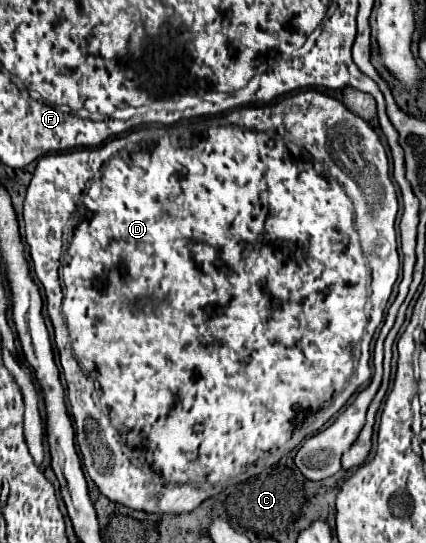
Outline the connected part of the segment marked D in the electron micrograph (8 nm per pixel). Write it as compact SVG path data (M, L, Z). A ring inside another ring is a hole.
M312 89L288 95L262 107L240 107L238 111L218 115L218 119L178 121L174 125L154 129L154 139L156 141L152 141L152 127L144 127L96 149L44 155L38 161L34 177L28 185L24 199L24 223L28 253L32 257L36 277L46 291L46 307L68 387L66 395L70 415L74 419L76 441L90 479L102 495L128 509L180 515L194 511L202 501L219 494L228 485L242 483L274 465L292 447L302 443L302 427L312 415L316 433L347 403L356 389L370 379L368 345L376 327L384 320L384 307L401 266L394 229L398 197L388 175L388 155L378 133L362 117L346 109L338 99ZM356 205L364 211L368 241L384 243L384 257L364 253L362 237L356 227ZM68 221L72 221L74 227L60 275L62 233Z

